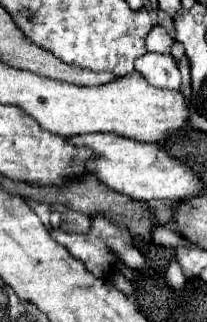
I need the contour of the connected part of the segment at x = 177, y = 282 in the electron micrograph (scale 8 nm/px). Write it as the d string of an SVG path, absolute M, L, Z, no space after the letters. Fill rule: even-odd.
M176 260L170 262L166 270L166 282L168 282L168 286L172 286L176 290L182 290L184 284L186 284L186 277L182 272L180 264Z

